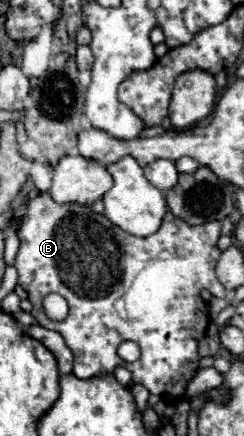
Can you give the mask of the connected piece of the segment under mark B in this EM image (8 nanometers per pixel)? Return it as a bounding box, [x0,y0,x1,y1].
[16,193,226,401]

